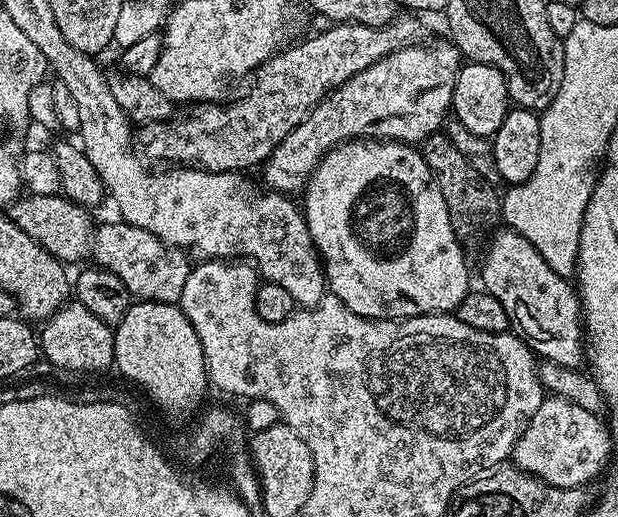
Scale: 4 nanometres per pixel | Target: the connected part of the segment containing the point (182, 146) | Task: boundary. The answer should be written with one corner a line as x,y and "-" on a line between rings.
395,17
394,21
386,26
365,26
355,22
330,24
327,25
328,28
323,34
314,34
311,38
304,39
303,42
296,43
295,41
287,45
258,67
256,77
253,79
255,80
254,87
239,102
202,104
191,109
194,111
187,118
175,117
173,120
147,125
145,127
146,138
150,141
146,146
147,152
154,158
167,158
168,161
174,162
170,164
209,170
212,174
229,170
246,172
249,171
249,166
261,167
270,157
270,153
278,147
280,140
284,140
288,132
295,130
314,111
316,103
322,101
331,90
335,90
340,84
356,76
356,72
364,72
364,68
376,64
376,60
405,46
415,45
421,39
418,37
421,36
422,30
418,27
417,20
414,19
417,17
402,17

